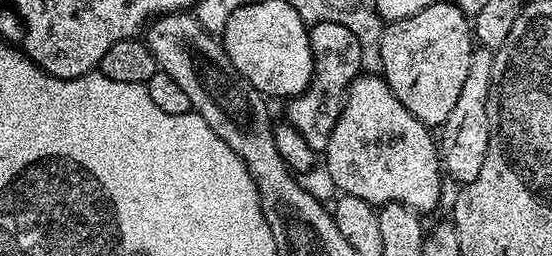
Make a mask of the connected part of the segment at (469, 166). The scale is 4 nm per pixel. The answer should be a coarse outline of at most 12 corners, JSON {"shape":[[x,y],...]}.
{"shape":[[475,47],[440,126],[447,177],[471,184],[488,154],[491,49]]}

